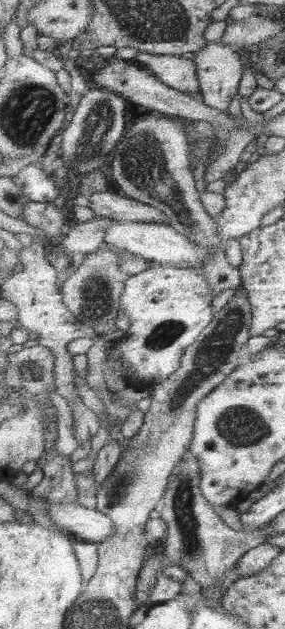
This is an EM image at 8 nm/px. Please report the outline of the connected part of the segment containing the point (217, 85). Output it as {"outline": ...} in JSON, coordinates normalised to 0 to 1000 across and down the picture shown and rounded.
{"outline":[[[768,64],[726,67],[670,94],[691,100],[709,157],[751,173],[800,176],[835,148],[849,129],[849,91],[811,72],[779,72]]]}

